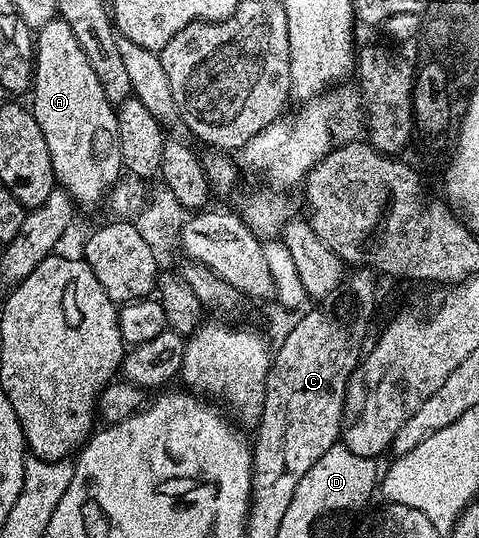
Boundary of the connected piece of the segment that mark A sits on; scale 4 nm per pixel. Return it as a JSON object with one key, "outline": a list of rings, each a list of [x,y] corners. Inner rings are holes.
{"outline":[[[55,19],[35,33],[35,68],[31,86],[31,112],[51,155],[56,184],[64,189],[78,206],[89,209],[108,198],[123,177],[119,151],[117,110],[103,95],[79,39],[67,23]]]}

